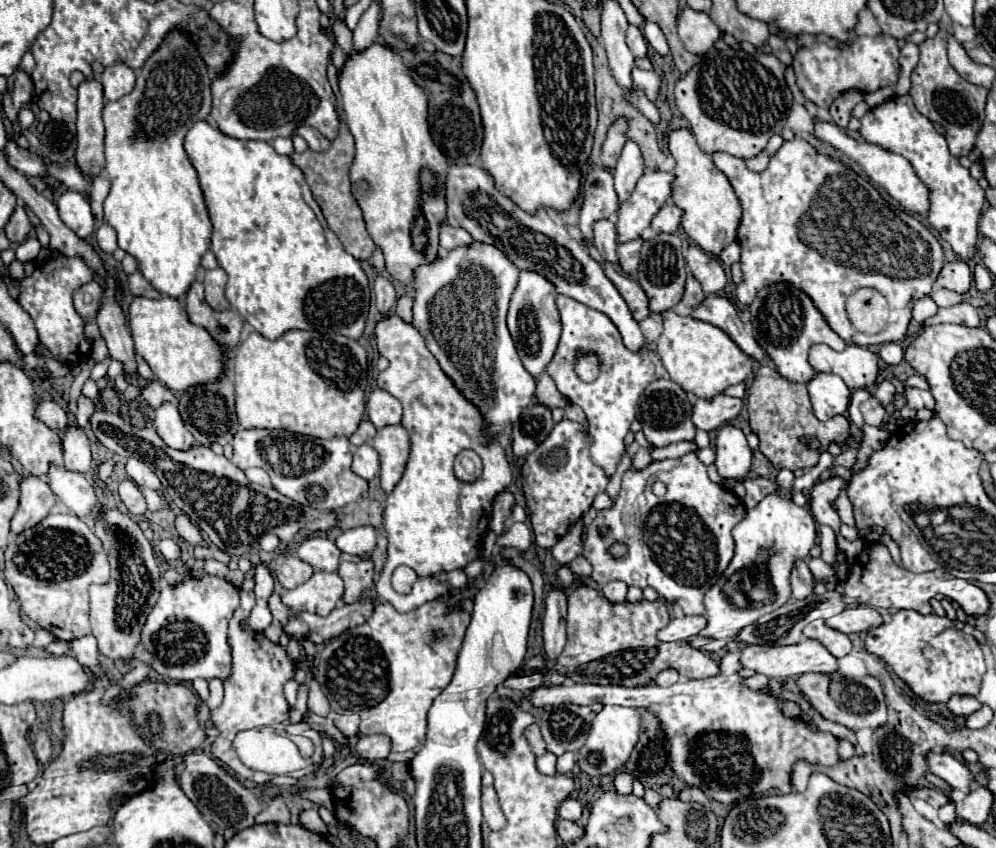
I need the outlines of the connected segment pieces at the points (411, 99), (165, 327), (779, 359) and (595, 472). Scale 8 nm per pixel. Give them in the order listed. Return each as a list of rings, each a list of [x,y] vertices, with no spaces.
[[[373,44],[371,48],[367,48],[365,52],[355,52],[351,54],[345,64],[343,64],[343,70],[339,74],[339,88],[341,88],[341,98],[343,98],[343,110],[345,110],[345,120],[347,120],[347,126],[355,138],[355,160],[353,160],[353,166],[351,166],[351,186],[353,186],[353,196],[357,198],[361,210],[363,210],[363,216],[365,216],[365,222],[367,222],[367,232],[369,236],[373,238],[373,242],[381,248],[383,256],[385,256],[385,266],[387,266],[387,272],[391,274],[393,280],[401,282],[407,290],[413,292],[413,274],[417,270],[417,266],[421,264],[429,264],[429,262],[435,262],[439,258],[439,226],[441,222],[445,222],[445,174],[447,174],[447,158],[441,154],[441,150],[435,146],[435,142],[431,140],[431,134],[429,134],[429,124],[427,124],[427,98],[425,98],[425,92],[409,78],[407,74],[407,68],[401,60],[401,54],[383,46],[383,44]]]
[[[133,298],[129,304],[127,324],[135,342],[137,356],[141,356],[151,366],[155,378],[169,390],[187,390],[195,384],[213,382],[227,368],[223,348],[213,342],[205,328],[189,322],[185,310],[175,298]]]
[[[775,282],[773,286],[761,288],[749,304],[749,312],[755,340],[767,350],[779,374],[791,382],[807,382],[815,374],[807,362],[807,354],[813,344],[823,342],[835,350],[845,350],[847,346],[839,334],[831,330],[817,306],[813,306],[813,300],[803,290],[797,290],[797,286],[789,286],[789,282]]]
[[[563,418],[523,464],[523,492],[529,506],[529,522],[535,544],[541,548],[555,546],[555,542],[567,534],[569,526],[591,508],[593,498],[605,492],[609,484],[605,472],[589,458],[589,446],[591,438],[585,426]]]

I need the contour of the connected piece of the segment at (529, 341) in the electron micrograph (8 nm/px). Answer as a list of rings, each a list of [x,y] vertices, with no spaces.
[[[523,270],[519,274],[519,284],[511,296],[507,326],[515,340],[515,346],[525,370],[531,376],[539,376],[551,362],[561,336],[561,320],[555,306],[555,286],[547,282],[547,278],[539,276],[537,272]]]

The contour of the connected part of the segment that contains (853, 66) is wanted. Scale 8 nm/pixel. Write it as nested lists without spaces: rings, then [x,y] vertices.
[[[885,34],[855,36],[849,44],[837,46],[813,42],[807,48],[799,48],[793,60],[793,70],[803,96],[819,108],[829,108],[837,96],[851,88],[861,92],[875,92],[885,86],[895,86],[899,78],[899,44],[897,38]]]

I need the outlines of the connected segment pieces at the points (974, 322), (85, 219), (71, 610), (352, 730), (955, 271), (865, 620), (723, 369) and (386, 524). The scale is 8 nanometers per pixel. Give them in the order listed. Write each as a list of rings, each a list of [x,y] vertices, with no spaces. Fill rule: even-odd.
[[[961,302],[957,306],[939,308],[937,316],[929,320],[929,324],[943,324],[943,322],[963,324],[963,326],[979,326],[979,314],[977,314],[977,310],[971,304]]]
[[[63,192],[57,198],[57,210],[59,218],[63,220],[65,226],[69,226],[79,238],[87,238],[95,230],[95,220],[89,208],[89,202],[83,194],[79,192]]]
[[[49,514],[37,526],[9,536],[5,550],[5,580],[21,600],[23,612],[57,640],[91,634],[89,586],[109,582],[109,560],[101,540],[75,514]]]
[[[331,712],[329,718],[335,722],[335,726],[347,736],[347,738],[353,738],[357,732],[359,732],[359,714],[351,712],[351,714],[337,714],[337,712]]]
[[[961,260],[947,262],[937,278],[937,286],[959,292],[959,294],[967,294],[971,284],[973,284],[973,272],[971,272],[969,264],[961,262]]]
[[[849,606],[841,614],[829,618],[825,624],[843,634],[853,634],[853,632],[865,632],[873,626],[881,626],[883,618],[877,610],[869,606]]]
[[[673,310],[663,312],[663,326],[665,330],[657,342],[657,354],[663,362],[663,368],[669,372],[669,378],[677,382],[685,392],[709,400],[749,376],[753,360],[743,354],[741,348],[717,326],[697,318],[677,316]]]
[[[391,314],[377,324],[375,336],[379,354],[389,360],[389,368],[379,374],[377,384],[401,402],[401,424],[411,436],[411,456],[405,474],[387,496],[383,512],[383,530],[389,546],[377,594],[381,600],[391,602],[397,612],[409,612],[451,592],[449,584],[437,580],[439,572],[463,570],[481,556],[479,548],[489,530],[493,498],[511,484],[511,468],[499,442],[485,444],[481,412],[445,376],[413,324],[405,324]],[[467,448],[475,450],[483,460],[483,474],[471,484],[459,482],[453,474],[455,456]],[[401,564],[411,566],[417,574],[417,582],[407,596],[397,594],[391,586],[391,574]]]

